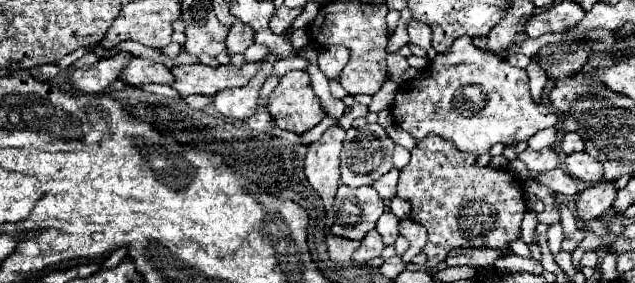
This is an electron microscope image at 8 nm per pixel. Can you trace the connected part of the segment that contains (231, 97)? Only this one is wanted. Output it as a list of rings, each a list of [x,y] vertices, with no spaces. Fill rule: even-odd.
[[[269,56],[269,60],[261,66],[261,70],[257,72],[255,78],[249,80],[247,86],[241,88],[229,88],[229,90],[221,90],[213,96],[213,104],[215,108],[223,114],[223,116],[231,116],[231,118],[249,118],[255,114],[257,110],[257,98],[259,98],[259,90],[263,86],[263,82],[269,78],[269,72],[273,72],[273,62],[277,62],[277,56]]]

